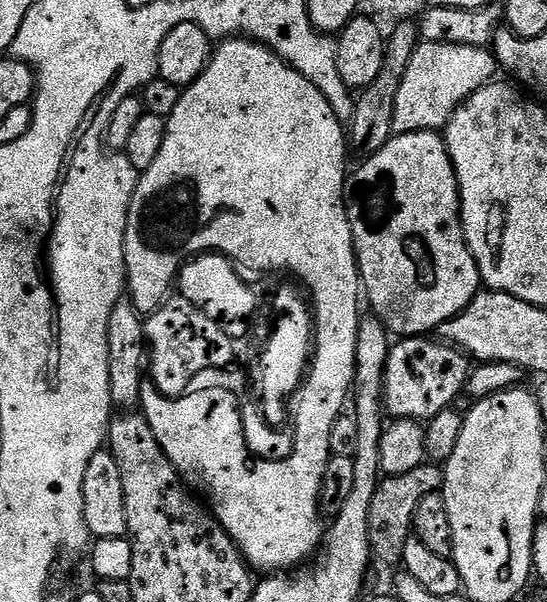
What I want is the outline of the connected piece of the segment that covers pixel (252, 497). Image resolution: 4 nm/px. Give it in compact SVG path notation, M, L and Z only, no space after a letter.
M232 37L222 40L212 50L201 77L182 88L177 109L167 119L165 145L161 145L157 161L141 172L129 205L125 229L127 287L131 302L144 317L159 303L163 291L167 291L170 274L184 261L188 251L215 249L234 256L248 269L260 266L295 270L309 277L323 275L323 285L329 285L333 299L331 321L319 315L315 346L319 350L319 363L315 363L315 375L311 375L303 399L295 403L295 428L289 432L291 453L279 461L279 467L267 467L267 459L263 465L253 455L252 440L247 436L249 423L239 419L239 407L235 407L235 399L227 391L214 391L210 387L191 394L190 398L170 400L157 393L154 382L143 384L141 414L149 421L165 457L169 457L188 488L202 496L211 514L256 572L283 573L298 568L320 550L325 538L319 494L325 465L332 456L329 429L333 429L333 421L344 414L343 406L349 403L361 322L359 263L355 260L355 238L343 198L349 174L347 155L349 139L344 124L333 113L329 101L321 97L321 89L265 44Z

